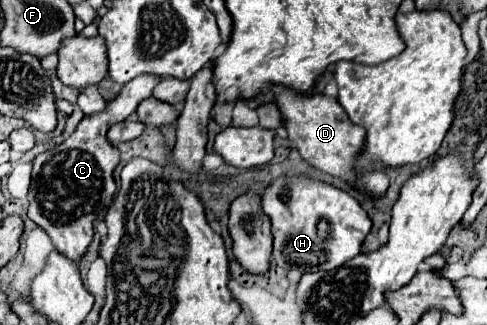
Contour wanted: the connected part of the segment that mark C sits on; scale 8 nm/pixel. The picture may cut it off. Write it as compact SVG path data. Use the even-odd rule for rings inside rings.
M142 74L134 78L112 102L108 102L104 112L86 116L70 138L34 158L32 184L28 190L28 218L44 228L54 248L72 262L80 262L86 254L94 238L94 220L104 208L110 208L116 194L114 168L118 166L118 150L106 140L106 132L112 124L122 122L136 112L138 104L152 96L152 88L158 86L158 80L162 80L162 76Z

